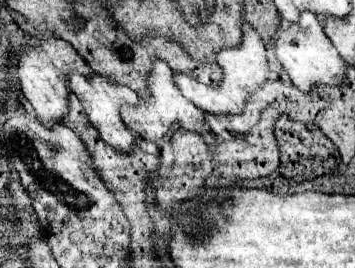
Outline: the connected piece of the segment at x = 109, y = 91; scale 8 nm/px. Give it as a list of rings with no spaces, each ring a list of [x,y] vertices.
[[[72,74],[70,76],[70,88],[72,92],[76,92],[76,98],[82,102],[84,106],[84,112],[88,116],[88,122],[98,130],[100,138],[112,146],[114,150],[118,152],[124,152],[124,154],[130,154],[132,148],[136,146],[136,136],[126,128],[126,124],[122,122],[122,116],[120,116],[120,106],[122,104],[128,104],[128,106],[138,106],[138,96],[134,90],[122,86],[122,84],[112,84],[110,80],[104,80],[104,76],[98,76],[98,74],[92,74],[90,78],[84,78],[80,74]]]

